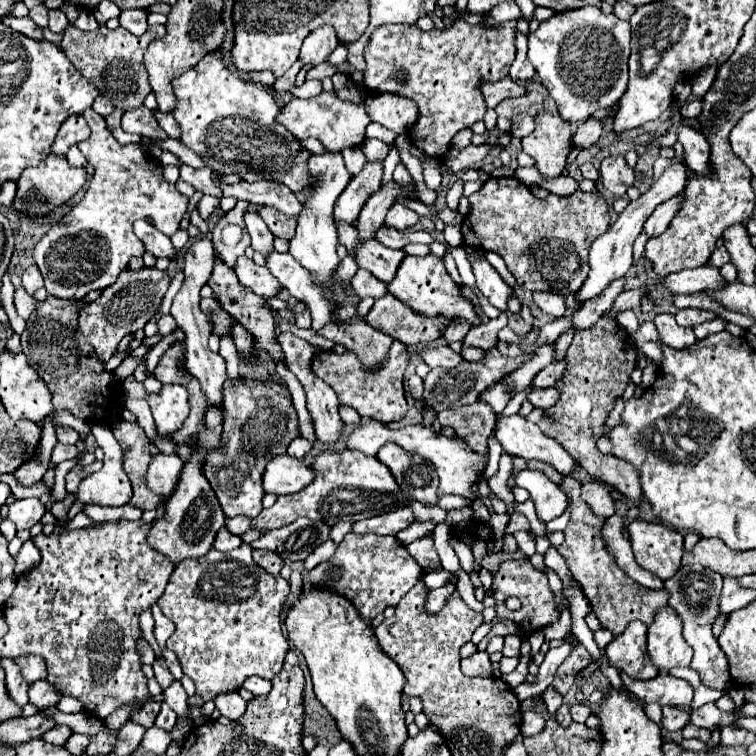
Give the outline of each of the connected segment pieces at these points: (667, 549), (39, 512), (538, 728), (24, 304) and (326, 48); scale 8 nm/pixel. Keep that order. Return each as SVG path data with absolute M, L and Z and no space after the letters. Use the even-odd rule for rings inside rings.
M644 520L630 522L626 530L630 532L636 562L662 580L674 576L674 572L682 566L684 550L690 552L700 540L700 536L694 532L688 532L684 538L680 532L670 530L664 524L650 524Z
M26 498L26 500L16 500L10 504L10 514L8 518L16 524L18 530L30 530L34 524L38 524L44 516L46 508L40 504L38 498Z
M522 712L522 724L520 724L522 736L534 736L534 734L542 732L542 728L544 728L544 720L538 714Z
M18 289L14 293L14 305L17 314L27 321L35 310L36 299L28 295L24 289Z
M322 26L316 28L314 32L310 32L310 36L306 36L302 50L300 50L300 62L302 66L318 66L322 62L328 62L328 56L332 54L332 50L338 46L338 38L334 28L330 26Z

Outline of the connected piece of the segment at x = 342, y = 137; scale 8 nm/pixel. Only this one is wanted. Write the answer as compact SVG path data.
M322 92L320 96L300 100L292 98L278 114L278 124L282 124L290 134L294 134L298 140L304 138L316 138L324 144L330 152L342 152L346 148L360 146L364 142L364 130L370 124L370 118L364 110L364 104L350 104L338 100L334 94Z

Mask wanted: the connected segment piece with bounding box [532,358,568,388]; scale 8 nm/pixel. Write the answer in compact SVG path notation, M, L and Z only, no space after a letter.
M566 358L562 360L556 360L554 364L548 364L540 374L538 378L534 378L534 388L550 388L550 386L556 386L558 380L562 380L564 372L566 372L568 364L566 364Z

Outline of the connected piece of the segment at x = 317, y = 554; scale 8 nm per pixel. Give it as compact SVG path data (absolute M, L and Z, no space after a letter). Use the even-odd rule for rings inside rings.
M328 540L328 542L324 542L322 546L318 546L306 560L304 560L304 568L306 570L312 570L314 566L318 566L320 562L324 562L324 560L328 560L332 554L336 552L336 544L332 542L332 540Z

